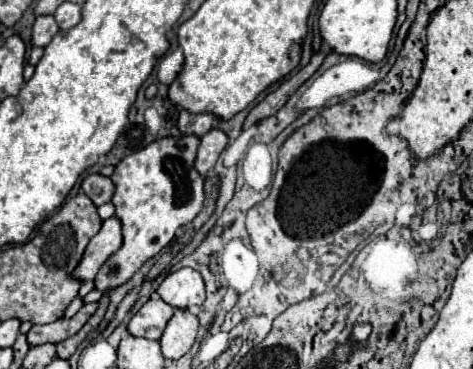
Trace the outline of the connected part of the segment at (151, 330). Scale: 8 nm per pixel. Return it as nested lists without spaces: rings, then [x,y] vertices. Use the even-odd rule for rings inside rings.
[[[148,299],[142,309],[130,319],[128,331],[136,337],[146,337],[146,339],[160,339],[166,323],[170,321],[174,309],[164,303],[162,299]]]

